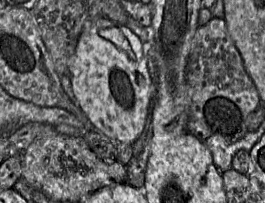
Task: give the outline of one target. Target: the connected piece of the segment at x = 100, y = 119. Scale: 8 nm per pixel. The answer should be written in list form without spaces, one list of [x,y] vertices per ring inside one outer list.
[[[89,18],[70,59],[69,76],[76,103],[91,127],[114,143],[133,144],[142,134],[152,96],[143,43],[129,28],[107,18]]]

